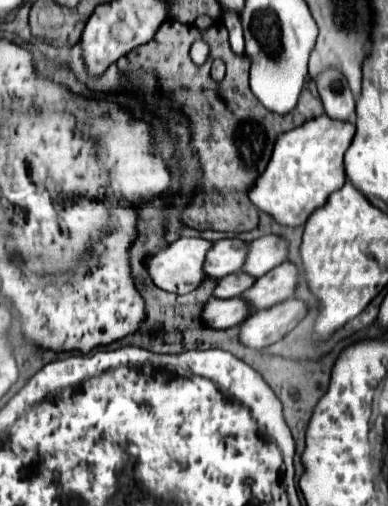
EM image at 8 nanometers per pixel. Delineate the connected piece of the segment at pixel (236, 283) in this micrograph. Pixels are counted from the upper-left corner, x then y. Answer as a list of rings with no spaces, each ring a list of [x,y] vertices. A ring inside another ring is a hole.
[[[230,274],[224,276],[222,280],[218,280],[218,286],[214,290],[216,298],[234,298],[234,296],[242,296],[242,292],[246,292],[246,288],[250,288],[256,282],[254,276],[250,274]]]

